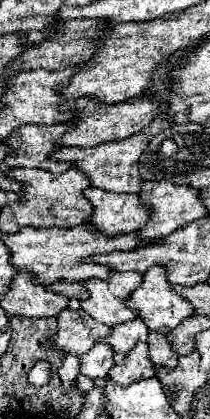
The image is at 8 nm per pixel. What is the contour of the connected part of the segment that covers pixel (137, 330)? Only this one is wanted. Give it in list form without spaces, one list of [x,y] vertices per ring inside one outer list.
[[[136,317],[128,323],[116,325],[114,333],[102,341],[110,343],[116,353],[130,353],[138,341],[146,341],[146,323]]]

